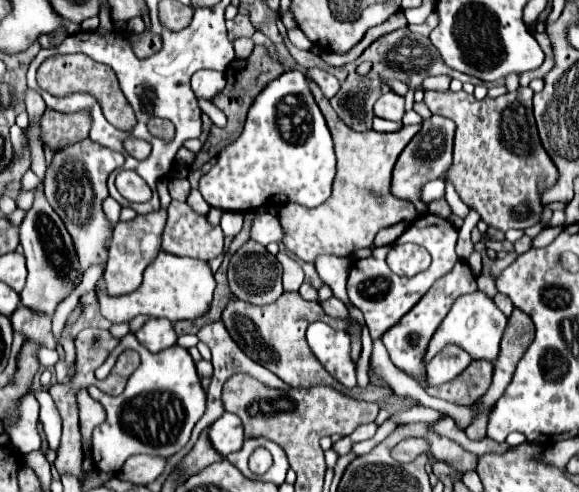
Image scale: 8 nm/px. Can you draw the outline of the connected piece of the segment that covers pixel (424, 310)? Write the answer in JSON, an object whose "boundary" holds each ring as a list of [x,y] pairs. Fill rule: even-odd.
{"boundary":[[[459,260],[455,264],[455,268],[445,274],[443,278],[439,278],[431,288],[429,288],[429,294],[425,294],[425,298],[421,298],[421,302],[417,302],[417,306],[413,306],[413,310],[409,310],[409,314],[405,314],[405,318],[401,318],[401,322],[397,322],[397,326],[391,326],[391,330],[387,330],[381,340],[389,352],[389,358],[391,362],[409,372],[409,374],[415,374],[415,376],[423,376],[425,374],[425,362],[423,362],[423,356],[425,356],[425,350],[427,350],[427,344],[429,344],[429,338],[433,336],[433,332],[437,330],[437,326],[443,322],[443,318],[447,316],[451,304],[463,296],[463,294],[469,294],[469,292],[475,292],[477,290],[477,284],[475,284],[475,276],[469,268],[467,262]]]}

